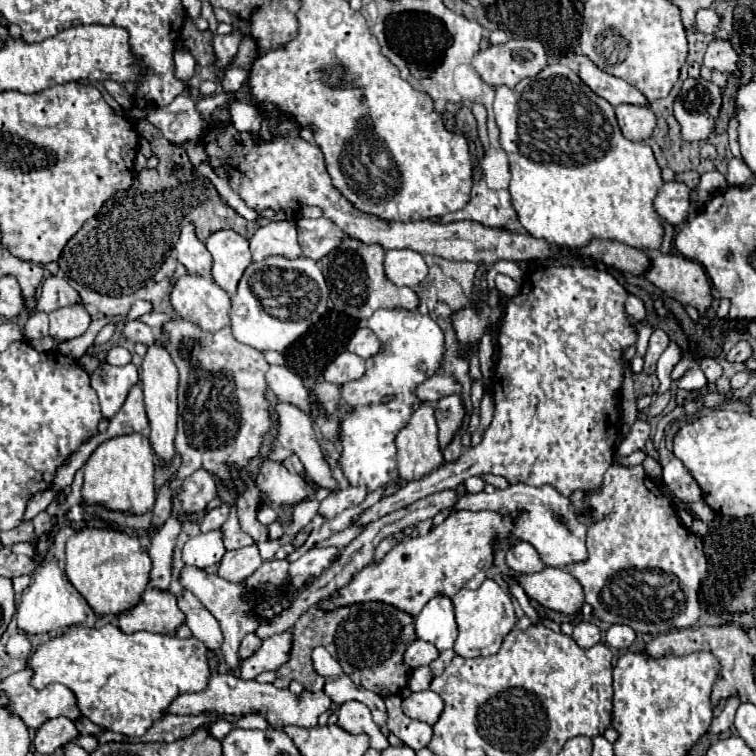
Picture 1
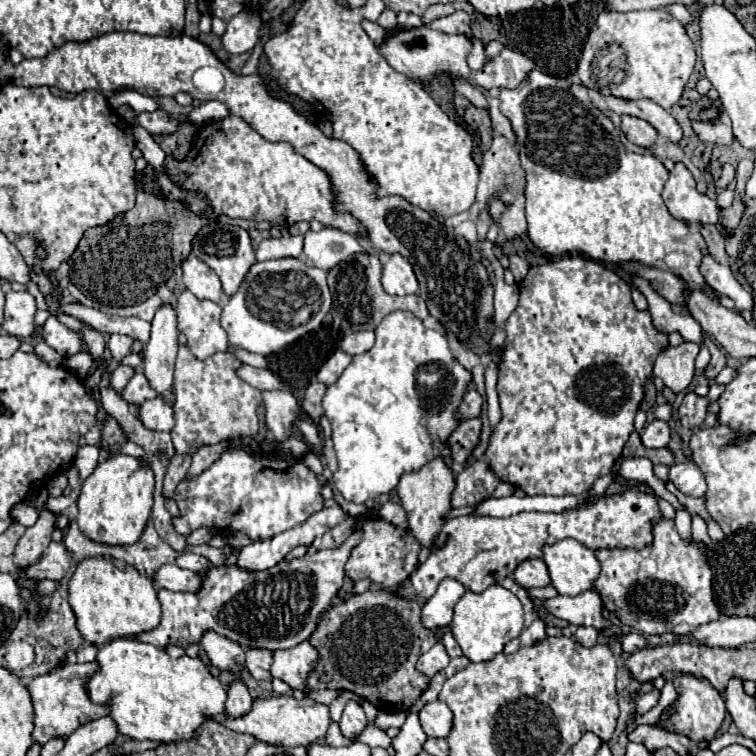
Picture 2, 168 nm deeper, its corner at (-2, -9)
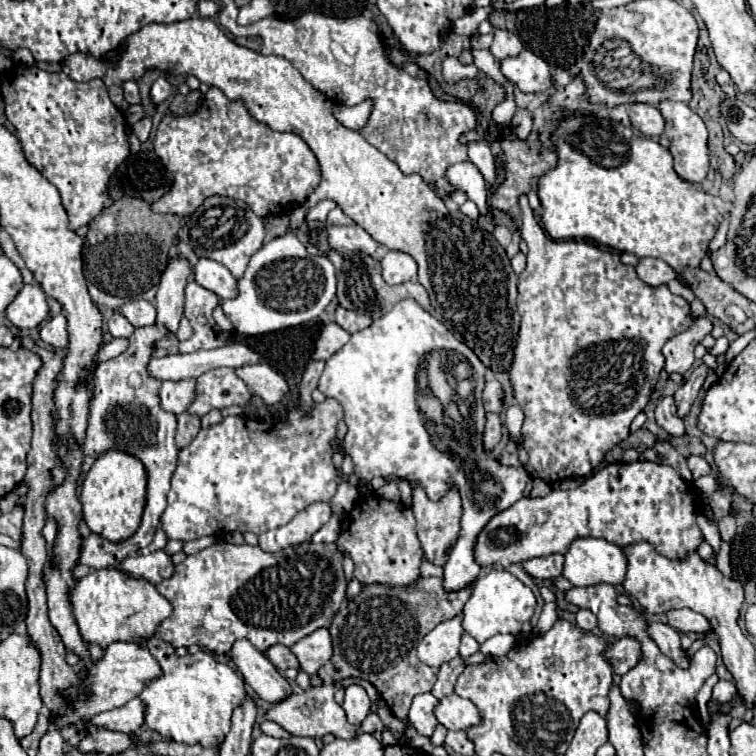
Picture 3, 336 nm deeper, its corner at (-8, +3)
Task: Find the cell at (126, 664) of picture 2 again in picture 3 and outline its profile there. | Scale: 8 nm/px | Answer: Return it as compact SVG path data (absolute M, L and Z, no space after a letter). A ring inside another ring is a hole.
M158 634L140 640L140 644L150 650L162 668L162 676L152 680L138 696L144 702L144 724L174 742L204 746L222 744L230 730L232 710L246 696L242 678L230 666L216 662L204 650L186 654L184 658L178 656L174 646L164 642Z

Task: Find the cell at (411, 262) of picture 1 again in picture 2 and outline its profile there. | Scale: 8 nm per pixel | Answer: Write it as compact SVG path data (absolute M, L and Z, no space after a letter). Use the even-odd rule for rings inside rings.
M392 254L390 260L384 264L382 286L388 294L394 294L394 296L416 294L418 280L412 272L412 266L408 264L408 260L404 256Z

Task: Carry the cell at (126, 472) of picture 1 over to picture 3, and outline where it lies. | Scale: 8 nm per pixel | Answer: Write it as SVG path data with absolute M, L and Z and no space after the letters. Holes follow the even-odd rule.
M110 450L104 452L100 458L96 458L94 466L90 468L82 484L80 494L84 520L90 526L90 530L112 542L130 538L138 530L142 520L142 512L146 506L146 486L148 486L146 468L136 456L130 456L128 452Z

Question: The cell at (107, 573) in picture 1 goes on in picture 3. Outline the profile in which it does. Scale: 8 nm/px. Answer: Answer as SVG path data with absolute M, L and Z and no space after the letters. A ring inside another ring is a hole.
M118 566L90 570L90 574L76 582L76 588L70 594L70 604L82 638L102 648L116 640L138 642L142 636L152 636L156 626L172 614L170 602L156 590L154 584L132 578Z

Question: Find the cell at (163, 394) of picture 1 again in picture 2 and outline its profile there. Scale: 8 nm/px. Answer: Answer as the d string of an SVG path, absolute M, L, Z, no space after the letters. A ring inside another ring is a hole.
M162 304L152 318L152 336L144 350L144 374L152 388L170 402L172 396L172 368L178 352L176 310L170 304Z

